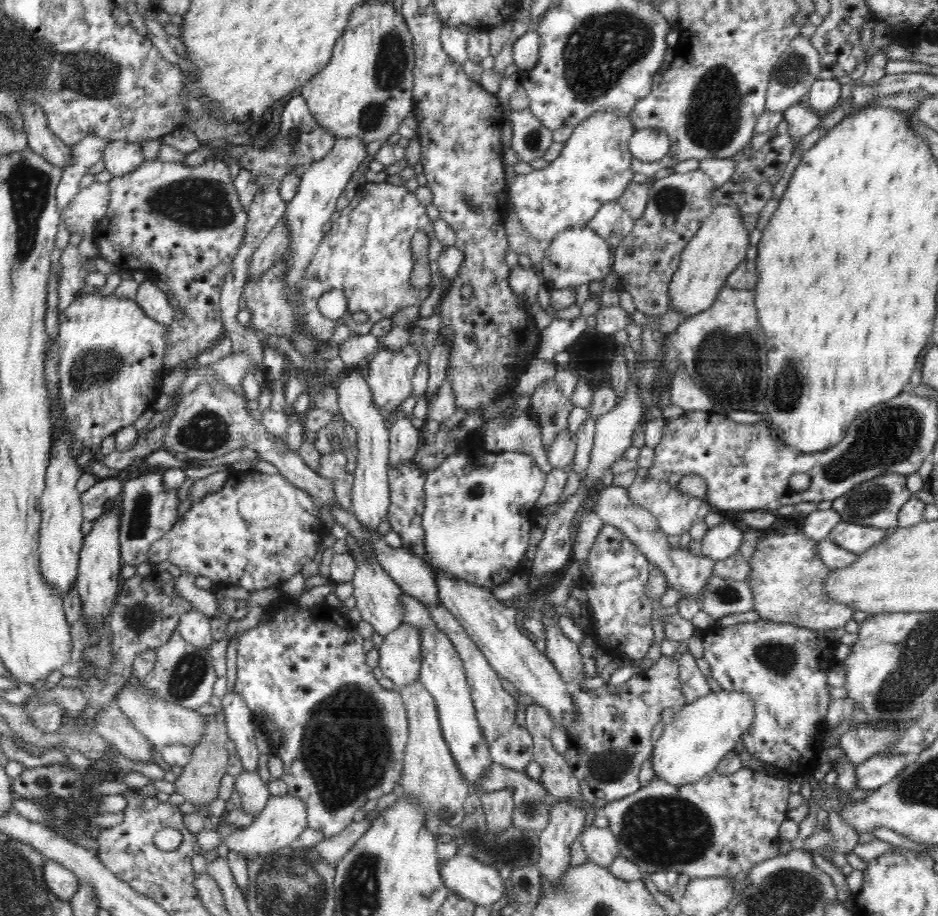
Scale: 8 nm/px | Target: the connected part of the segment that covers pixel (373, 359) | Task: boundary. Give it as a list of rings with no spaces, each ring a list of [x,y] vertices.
[[[410,343],[399,351],[383,347],[382,350],[375,352],[367,361],[364,367],[368,377],[367,382],[373,394],[373,403],[378,408],[384,408],[384,410],[388,411],[398,409],[400,404],[412,395],[412,378],[416,374],[418,364],[420,364],[418,354],[416,347]]]

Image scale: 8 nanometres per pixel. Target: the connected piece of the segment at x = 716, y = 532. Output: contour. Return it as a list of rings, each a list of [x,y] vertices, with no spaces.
[[[726,520],[708,528],[701,540],[701,553],[713,561],[724,560],[738,552],[743,541],[743,532],[738,526]]]

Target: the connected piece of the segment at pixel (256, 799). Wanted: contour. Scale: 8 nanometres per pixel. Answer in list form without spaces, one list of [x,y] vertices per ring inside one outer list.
[[[242,772],[235,779],[235,792],[241,796],[241,809],[257,816],[270,800],[270,791],[258,773]]]

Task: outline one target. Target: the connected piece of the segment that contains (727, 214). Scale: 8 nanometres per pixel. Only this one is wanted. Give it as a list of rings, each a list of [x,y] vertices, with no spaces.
[[[715,205],[714,212],[688,242],[681,254],[680,264],[669,285],[669,300],[675,311],[688,318],[709,309],[734,269],[746,259],[750,236],[742,223],[743,215],[736,206]]]

